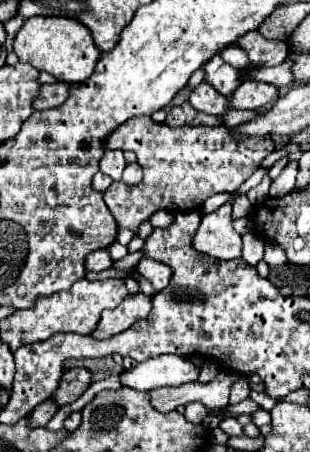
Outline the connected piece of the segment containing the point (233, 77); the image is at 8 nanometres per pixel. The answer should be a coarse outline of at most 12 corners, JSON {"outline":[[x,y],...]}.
{"outline":[[220,55],[204,65],[206,81],[224,97],[244,81]]}

